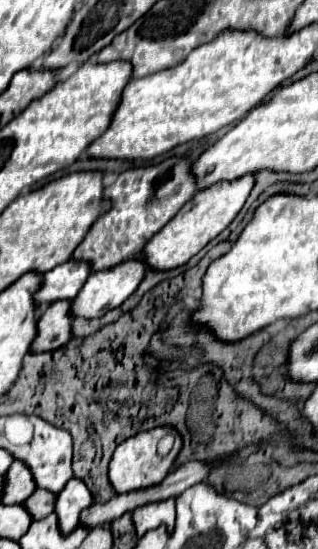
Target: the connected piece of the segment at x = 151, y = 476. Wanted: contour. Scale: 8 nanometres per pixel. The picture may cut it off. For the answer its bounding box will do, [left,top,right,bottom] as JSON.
[109,427,183,495]

